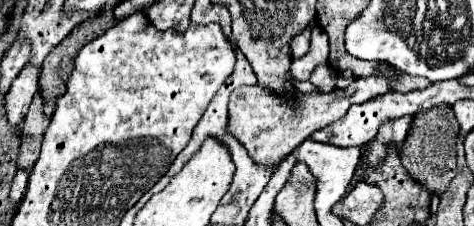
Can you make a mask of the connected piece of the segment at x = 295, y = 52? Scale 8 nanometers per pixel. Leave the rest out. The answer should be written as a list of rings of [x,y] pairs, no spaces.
[[[312,21],[312,25],[308,25],[308,29],[304,33],[298,33],[292,41],[292,60],[300,59],[302,55],[306,55],[308,47],[310,47],[310,31],[316,25],[316,21]]]

